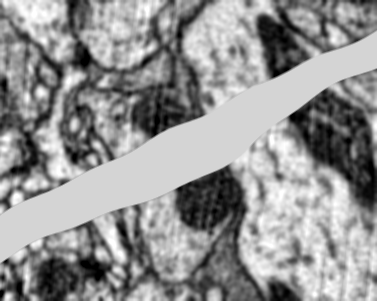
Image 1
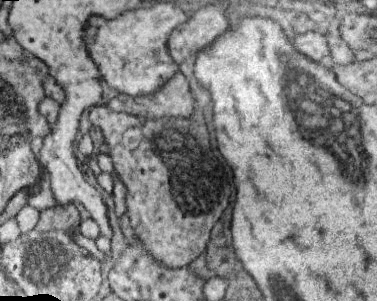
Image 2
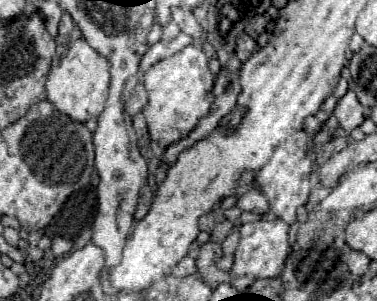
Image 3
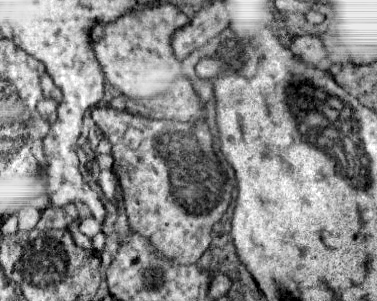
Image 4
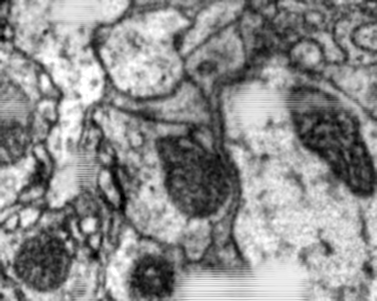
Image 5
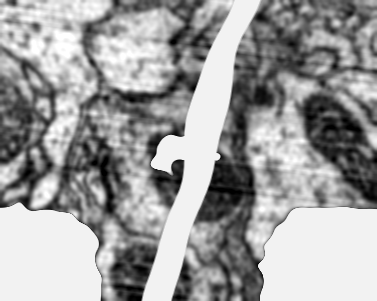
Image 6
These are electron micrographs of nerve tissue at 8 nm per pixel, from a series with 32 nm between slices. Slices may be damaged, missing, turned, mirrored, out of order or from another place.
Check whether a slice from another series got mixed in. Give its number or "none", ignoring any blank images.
3

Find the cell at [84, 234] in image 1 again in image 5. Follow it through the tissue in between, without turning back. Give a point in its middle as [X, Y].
[48, 220]

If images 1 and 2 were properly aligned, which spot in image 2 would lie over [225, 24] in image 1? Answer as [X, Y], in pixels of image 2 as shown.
[240, 53]

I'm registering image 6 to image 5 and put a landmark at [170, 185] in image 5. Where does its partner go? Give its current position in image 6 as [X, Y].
[158, 182]

